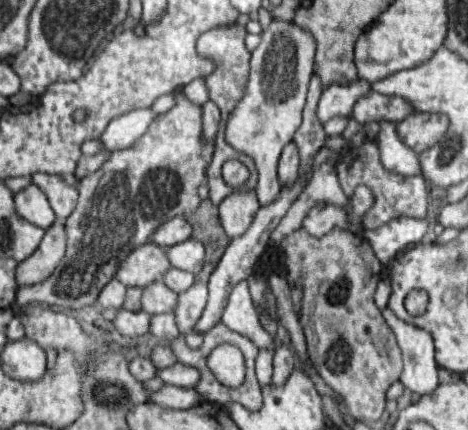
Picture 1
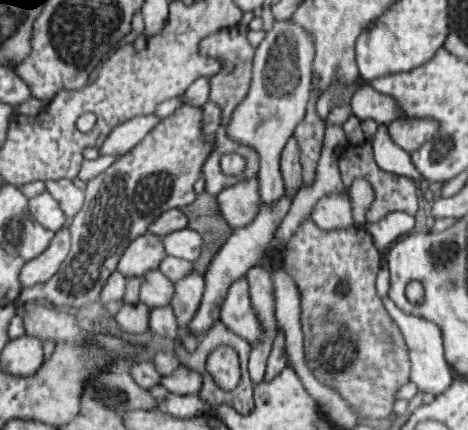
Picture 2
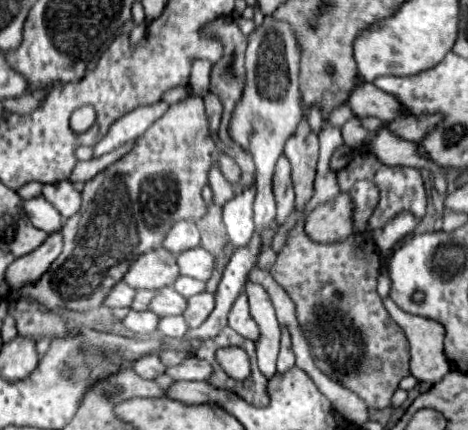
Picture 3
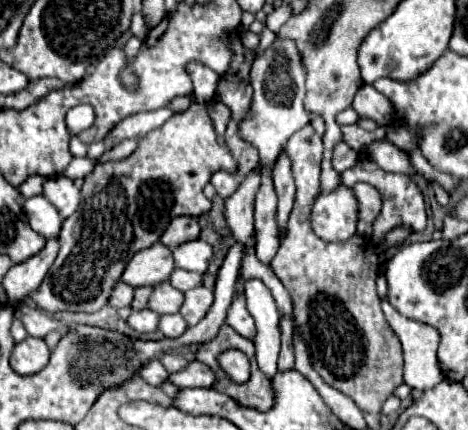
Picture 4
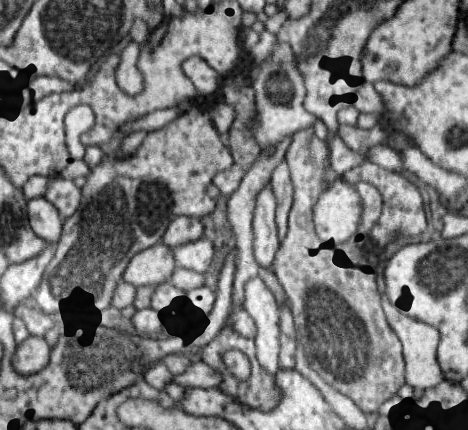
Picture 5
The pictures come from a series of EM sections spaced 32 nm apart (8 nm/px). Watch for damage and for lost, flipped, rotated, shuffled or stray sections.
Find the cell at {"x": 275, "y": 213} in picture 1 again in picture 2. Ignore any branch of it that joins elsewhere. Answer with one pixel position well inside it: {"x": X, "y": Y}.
{"x": 247, "y": 245}

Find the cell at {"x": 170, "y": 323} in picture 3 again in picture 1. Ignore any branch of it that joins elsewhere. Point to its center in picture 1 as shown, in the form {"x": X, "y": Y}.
{"x": 164, "y": 326}

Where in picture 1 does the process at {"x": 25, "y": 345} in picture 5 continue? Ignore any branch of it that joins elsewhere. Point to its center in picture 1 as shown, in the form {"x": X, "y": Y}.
{"x": 22, "y": 359}

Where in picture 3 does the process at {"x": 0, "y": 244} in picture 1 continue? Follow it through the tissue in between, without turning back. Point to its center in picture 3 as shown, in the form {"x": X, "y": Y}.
{"x": 12, "y": 230}

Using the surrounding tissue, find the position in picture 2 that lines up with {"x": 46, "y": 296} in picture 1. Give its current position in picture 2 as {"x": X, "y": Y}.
{"x": 50, "y": 293}

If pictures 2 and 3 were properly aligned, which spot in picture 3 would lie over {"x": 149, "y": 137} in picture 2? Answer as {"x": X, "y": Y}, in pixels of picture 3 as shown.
{"x": 152, "y": 129}

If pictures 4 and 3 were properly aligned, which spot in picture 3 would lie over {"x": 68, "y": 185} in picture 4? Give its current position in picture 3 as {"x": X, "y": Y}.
{"x": 70, "y": 190}

